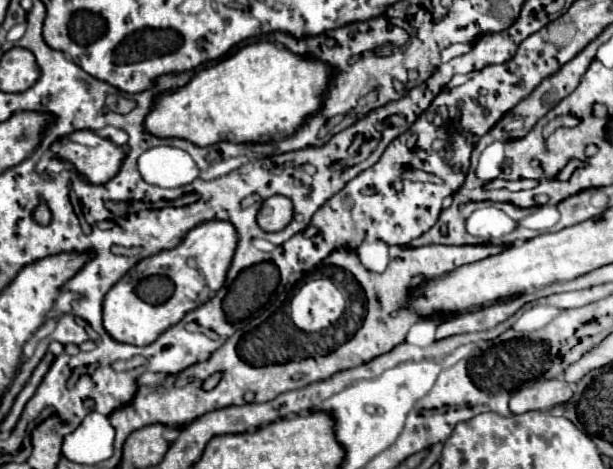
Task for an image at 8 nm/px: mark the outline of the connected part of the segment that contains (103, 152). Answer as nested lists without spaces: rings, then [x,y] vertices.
[[[78,130],[56,140],[50,152],[54,158],[68,162],[90,184],[108,182],[124,160],[124,148],[96,136],[92,130]]]

